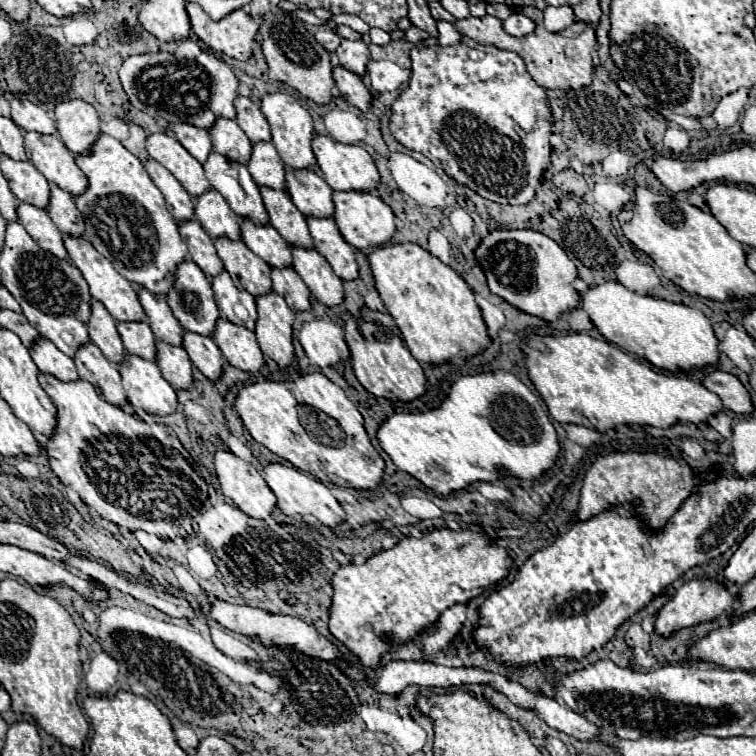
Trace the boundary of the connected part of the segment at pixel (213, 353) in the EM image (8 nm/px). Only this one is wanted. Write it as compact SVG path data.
M183 332L183 348L187 350L193 366L197 366L209 380L217 380L223 370L223 354L211 336L197 332Z

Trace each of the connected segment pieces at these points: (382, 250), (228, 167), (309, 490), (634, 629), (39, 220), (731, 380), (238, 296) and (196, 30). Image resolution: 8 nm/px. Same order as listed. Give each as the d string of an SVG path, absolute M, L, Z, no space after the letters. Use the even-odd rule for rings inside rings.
M385 244L369 254L375 288L417 362L441 364L451 356L471 358L487 346L487 326L467 282L419 244Z
M211 152L203 164L203 170L211 186L227 200L235 214L251 216L251 220L257 224L269 222L259 186L253 182L249 170L243 164L231 162L225 156Z
M283 462L267 464L261 474L263 474L263 480L267 482L267 486L277 496L277 508L283 514L297 518L297 520L305 520L305 522L311 520L309 524L323 524L329 528L333 528L345 520L345 510L341 508L341 504L335 500L331 490L323 482L319 482L315 476L301 472L295 466L289 466Z
M633 622L631 626L629 626L629 630L627 630L627 634L625 634L625 642L627 642L627 646L631 646L631 648L635 648L635 646L639 646L639 648L643 648L643 650L649 650L649 634L641 628L641 624L637 624L637 622Z
M21 202L17 206L17 216L19 216L21 226L29 232L29 236L43 250L47 250L59 258L67 258L67 252L65 252L65 246L61 240L61 232L55 228L55 224L51 222L49 214L43 208Z
M713 372L713 374L707 374L705 380L703 380L703 386L711 392L715 392L723 406L737 412L737 414L751 414L753 410L753 404L751 404L751 398L749 398L749 392L745 390L745 386L729 372Z
M225 270L211 278L211 286L213 286L215 302L219 306L221 316L231 320L233 324L253 330L255 320L257 320L255 298L249 292L237 290L237 286L233 284L231 276Z
M187 2L187 14L193 34L209 48L223 52L235 60L247 60L255 42L259 24L243 10L233 10L219 22L211 20L199 4Z

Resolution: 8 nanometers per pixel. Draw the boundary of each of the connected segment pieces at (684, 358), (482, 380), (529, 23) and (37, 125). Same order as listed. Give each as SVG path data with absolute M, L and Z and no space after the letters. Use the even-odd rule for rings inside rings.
M603 282L589 288L581 294L581 308L609 342L649 360L661 370L679 372L687 368L703 368L715 364L719 358L711 320L697 308L655 296L641 296L619 282Z
M509 370L459 376L451 384L449 394L439 404L439 408L419 414L395 412L383 420L377 430L377 438L381 448L391 456L397 468L415 476L435 494L449 494L477 480L493 482L499 478L499 472L495 472L497 468L503 468L507 474L513 474L517 478L533 480L541 472L551 468L559 454L557 432L549 422L545 410L541 408L537 396Z
M513 12L505 22L503 28L511 34L511 36L527 36L535 30L535 22L531 18L527 18L521 12Z
M27 98L11 100L11 118L23 130L33 130L39 134L55 134L55 122L49 118L49 114L41 106L29 102Z

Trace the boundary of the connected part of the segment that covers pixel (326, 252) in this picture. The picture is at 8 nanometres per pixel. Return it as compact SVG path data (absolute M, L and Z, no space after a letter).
M307 216L307 224L309 224L309 232L313 238L315 250L327 258L327 262L331 264L335 274L343 280L357 278L359 274L357 274L357 262L355 262L353 246L349 246L343 240L335 220L333 218Z

